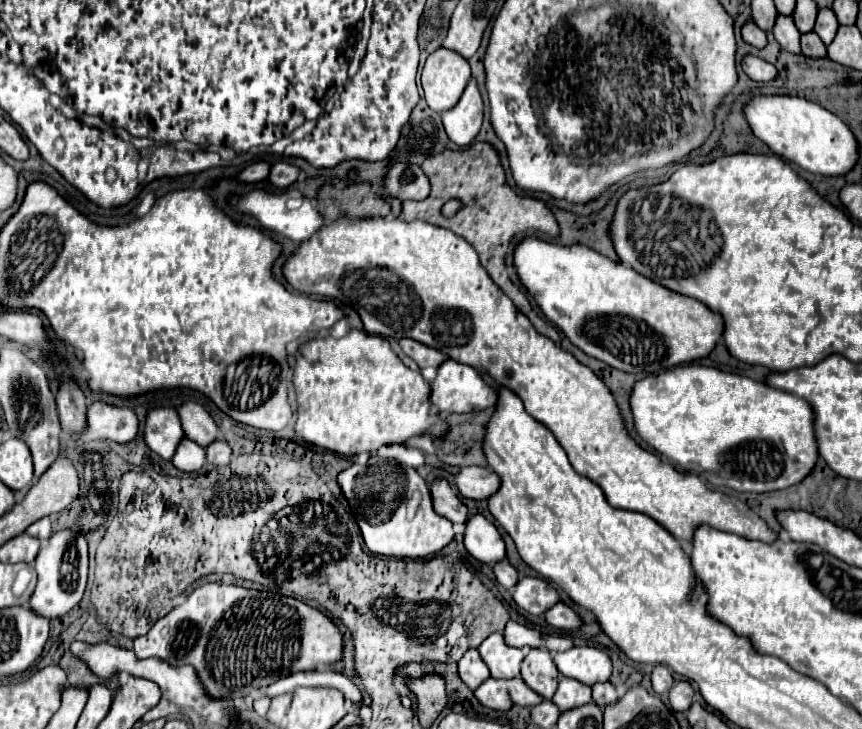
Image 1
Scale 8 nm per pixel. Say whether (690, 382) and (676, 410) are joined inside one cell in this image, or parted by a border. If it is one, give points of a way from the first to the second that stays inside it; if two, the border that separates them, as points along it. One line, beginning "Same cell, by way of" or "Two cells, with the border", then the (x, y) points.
Same cell, by way of (689, 395)

